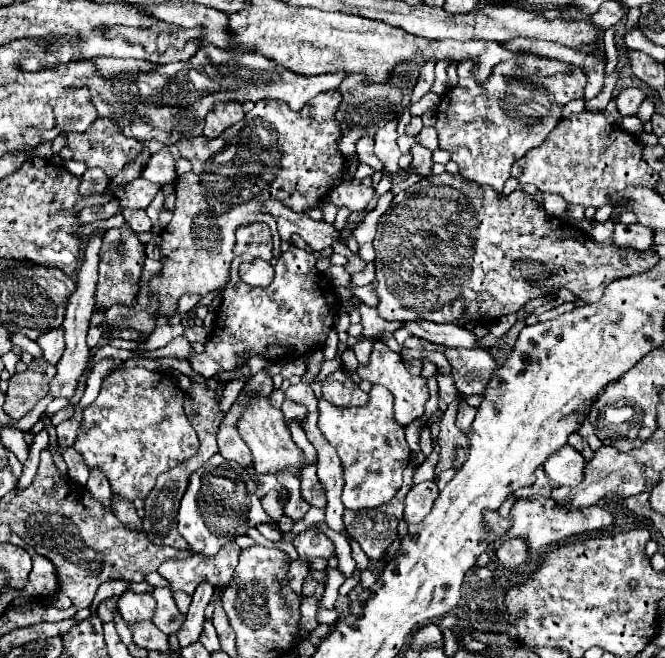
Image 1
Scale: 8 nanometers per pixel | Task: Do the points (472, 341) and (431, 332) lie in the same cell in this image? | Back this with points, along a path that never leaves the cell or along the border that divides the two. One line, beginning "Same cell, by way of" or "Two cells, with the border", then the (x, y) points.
Same cell, by way of (451, 331)

